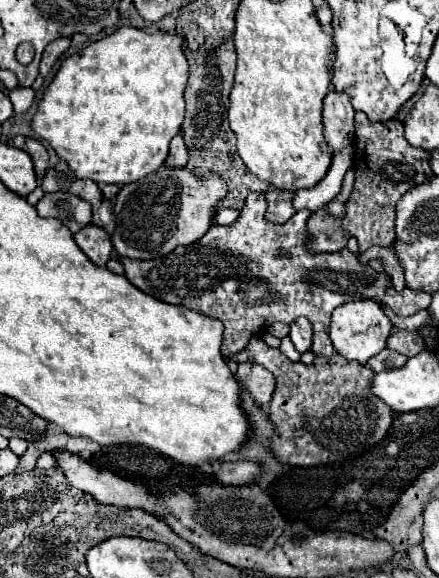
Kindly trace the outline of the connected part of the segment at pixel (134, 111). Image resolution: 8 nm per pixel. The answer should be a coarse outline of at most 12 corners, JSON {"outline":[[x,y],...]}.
{"outline":[[179,35],[67,57],[31,129],[79,179],[159,169],[181,131]]}

